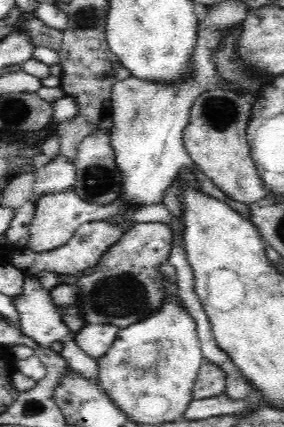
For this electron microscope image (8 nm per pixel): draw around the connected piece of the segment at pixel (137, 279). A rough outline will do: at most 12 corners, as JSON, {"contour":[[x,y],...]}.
{"contour":[[134,223],[76,278],[87,324],[158,313],[172,227]]}

